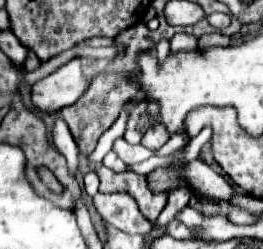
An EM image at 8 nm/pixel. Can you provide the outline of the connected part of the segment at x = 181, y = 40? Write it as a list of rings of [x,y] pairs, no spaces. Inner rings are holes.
[[[177,33],[170,41],[171,52],[188,51],[197,48],[198,39],[191,34]]]

